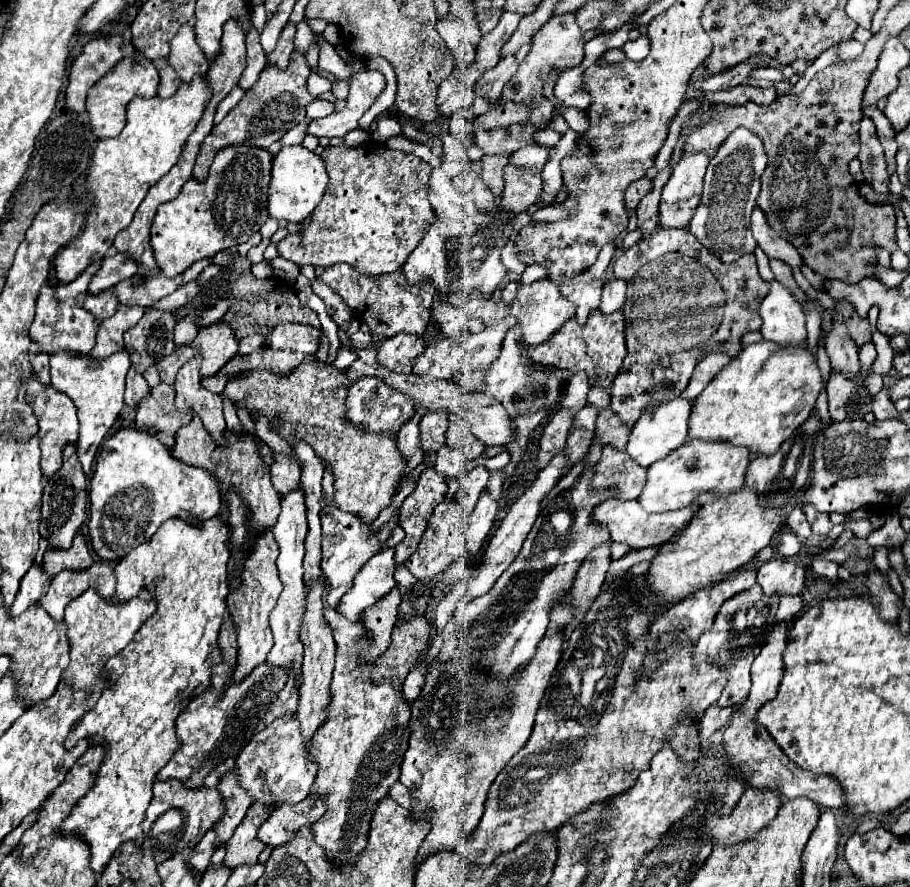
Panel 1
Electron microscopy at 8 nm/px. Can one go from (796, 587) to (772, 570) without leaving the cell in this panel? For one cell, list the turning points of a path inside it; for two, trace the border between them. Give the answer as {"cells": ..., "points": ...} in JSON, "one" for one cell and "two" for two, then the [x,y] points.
{"cells":"one","points":[[786,581]]}

